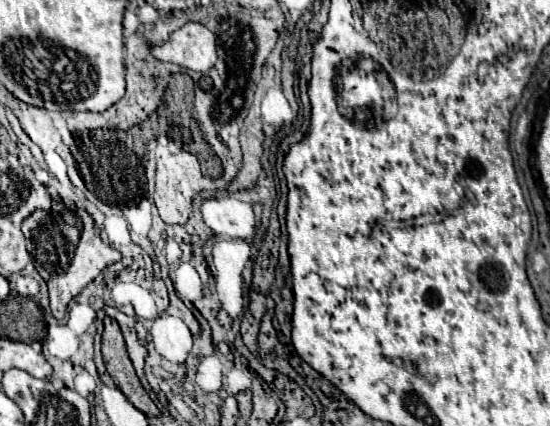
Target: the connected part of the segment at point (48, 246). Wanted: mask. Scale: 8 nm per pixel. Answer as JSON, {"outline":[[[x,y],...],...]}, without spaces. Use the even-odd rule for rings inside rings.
{"outline":[[[55,201],[49,211],[35,209],[21,223],[21,231],[27,241],[27,251],[33,255],[35,269],[39,271],[39,275],[45,279],[49,287],[49,305],[55,319],[63,319],[67,303],[85,285],[89,285],[103,267],[121,259],[121,253],[101,239],[101,233],[95,225],[93,215],[87,209],[77,207],[77,205],[65,207],[65,203]],[[67,217],[71,217],[69,223],[67,223]],[[75,229],[79,233],[79,241],[69,243],[69,235],[73,235]]]}

